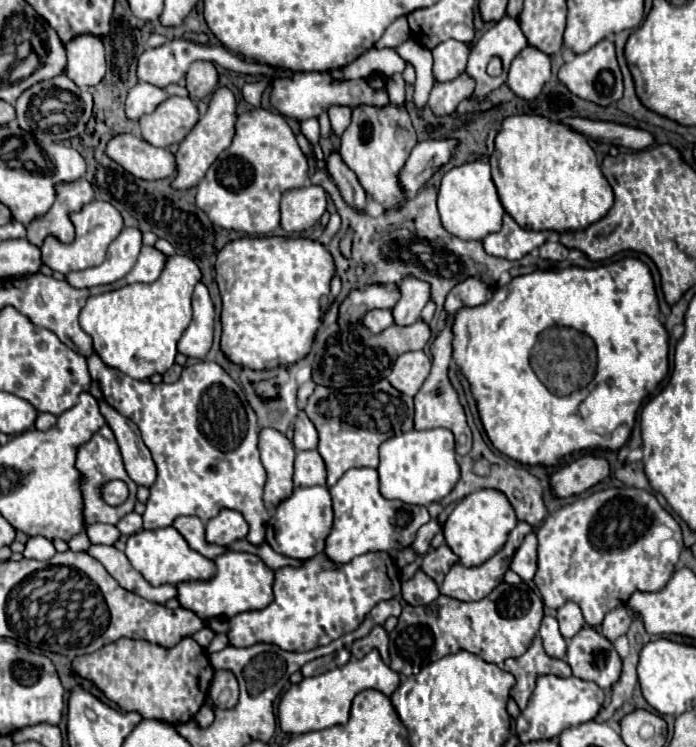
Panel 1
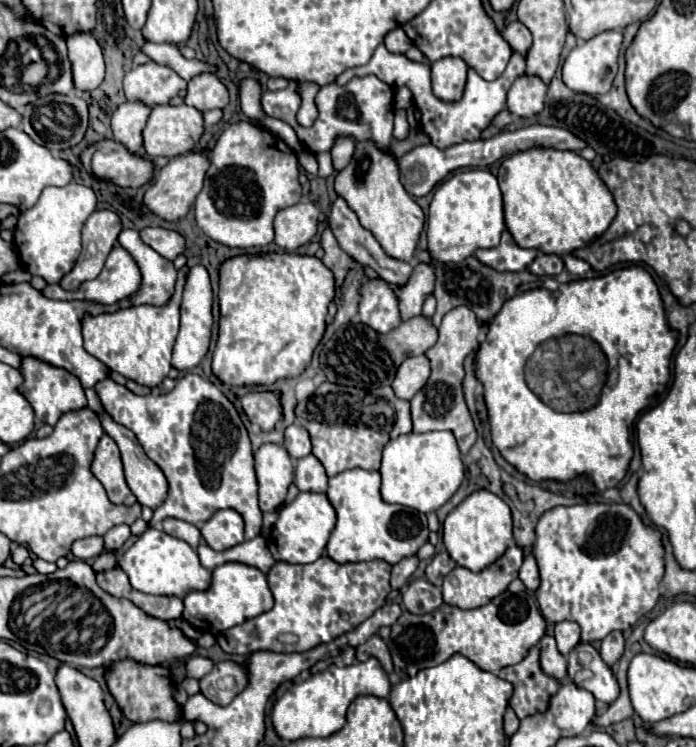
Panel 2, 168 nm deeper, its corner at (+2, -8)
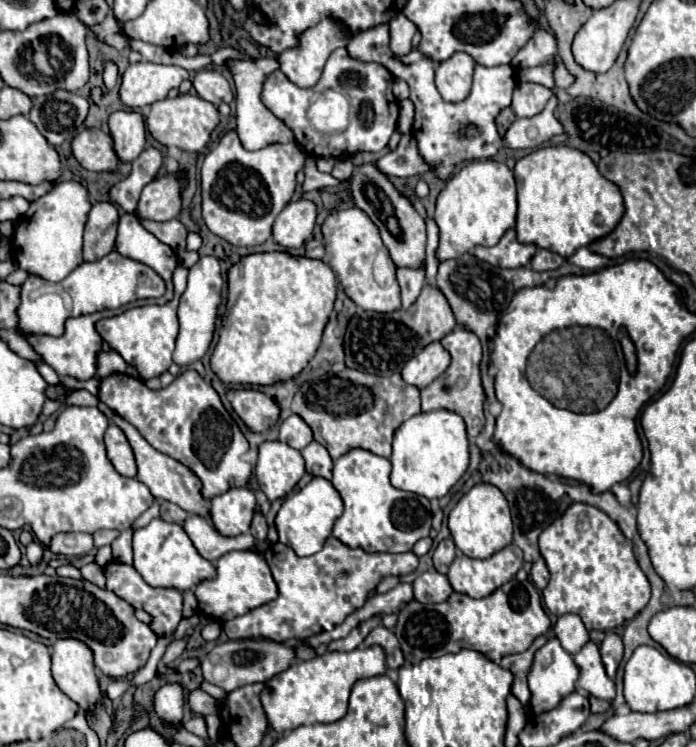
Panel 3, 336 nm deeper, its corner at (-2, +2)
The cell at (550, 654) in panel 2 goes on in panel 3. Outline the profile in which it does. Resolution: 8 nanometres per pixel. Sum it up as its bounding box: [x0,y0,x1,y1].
[528,638,578,714]

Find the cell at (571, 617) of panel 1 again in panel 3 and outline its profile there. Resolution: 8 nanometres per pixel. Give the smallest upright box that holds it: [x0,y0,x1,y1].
[554,614,590,654]

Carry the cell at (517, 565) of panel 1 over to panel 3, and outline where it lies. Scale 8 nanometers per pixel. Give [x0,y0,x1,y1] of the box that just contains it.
[530,558,550,590]

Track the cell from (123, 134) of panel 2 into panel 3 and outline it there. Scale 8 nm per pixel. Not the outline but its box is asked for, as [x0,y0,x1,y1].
[108,110,144,162]

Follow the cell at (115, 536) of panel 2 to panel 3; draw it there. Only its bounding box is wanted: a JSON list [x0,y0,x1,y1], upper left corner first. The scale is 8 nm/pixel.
[92,530,120,548]

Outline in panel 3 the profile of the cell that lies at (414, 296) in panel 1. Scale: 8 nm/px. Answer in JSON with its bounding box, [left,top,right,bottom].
[434,160,516,260]

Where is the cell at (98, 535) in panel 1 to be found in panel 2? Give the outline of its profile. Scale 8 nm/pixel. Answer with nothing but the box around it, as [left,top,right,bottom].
[72,536,104,560]

